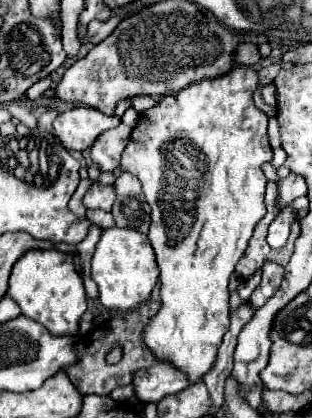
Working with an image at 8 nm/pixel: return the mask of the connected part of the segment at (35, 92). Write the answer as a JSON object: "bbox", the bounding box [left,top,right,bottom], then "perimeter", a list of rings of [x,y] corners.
{"bbox":[27,78,51,100],"perimeter":[[[45,78],[45,80],[39,80],[37,84],[33,84],[31,88],[29,88],[29,92],[27,92],[27,98],[29,100],[37,100],[47,88],[51,86],[51,78]]]}

